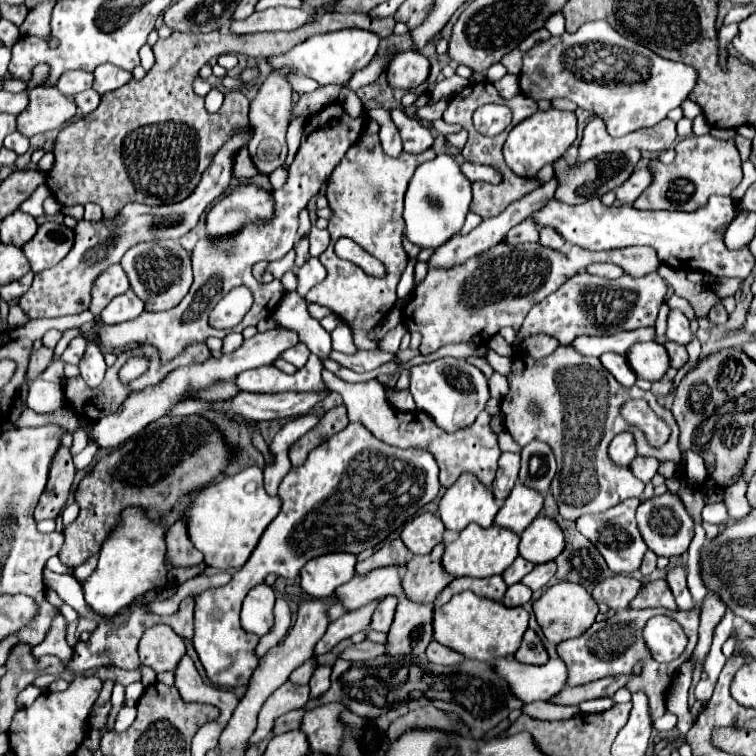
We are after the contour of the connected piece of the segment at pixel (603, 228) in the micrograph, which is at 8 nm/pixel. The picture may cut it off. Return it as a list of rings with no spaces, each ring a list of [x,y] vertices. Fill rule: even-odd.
[[[712,196],[704,208],[696,212],[654,212],[636,210],[634,206],[604,206],[598,198],[586,200],[578,206],[568,206],[558,200],[550,200],[532,220],[538,228],[554,228],[568,244],[586,250],[614,250],[624,246],[652,246],[656,248],[662,264],[676,270],[702,270],[714,276],[730,276],[744,280],[754,268],[754,258],[748,248],[732,252],[724,246],[716,228],[732,220],[732,200],[724,196]]]

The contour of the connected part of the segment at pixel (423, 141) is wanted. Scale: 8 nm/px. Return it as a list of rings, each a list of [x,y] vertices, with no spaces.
[[[390,110],[390,114],[392,114],[392,120],[400,132],[406,152],[418,154],[418,152],[424,152],[432,146],[434,138],[432,138],[430,130],[426,126],[422,126],[416,118],[406,116],[402,110]]]

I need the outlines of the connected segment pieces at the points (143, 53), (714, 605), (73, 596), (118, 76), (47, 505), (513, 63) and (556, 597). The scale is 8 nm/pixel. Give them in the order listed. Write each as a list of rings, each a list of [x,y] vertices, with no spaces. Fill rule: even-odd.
[[[144,44],[140,48],[140,64],[142,68],[148,72],[152,66],[154,66],[154,54],[152,54],[152,46],[150,44]]]
[[[708,594],[702,600],[702,608],[700,608],[700,638],[696,644],[696,650],[692,654],[692,658],[696,662],[700,662],[702,658],[706,658],[710,644],[712,644],[712,636],[714,636],[714,628],[716,624],[722,620],[722,616],[726,614],[726,604],[722,602],[720,596],[716,594]]]
[[[44,568],[44,582],[46,582],[48,588],[56,590],[58,596],[66,604],[70,604],[80,616],[86,616],[86,618],[92,618],[92,620],[102,620],[102,616],[88,612],[88,606],[84,604],[84,596],[80,592],[80,584],[72,576],[60,576],[60,574],[54,574],[48,568]]]
[[[100,64],[94,70],[94,86],[92,88],[98,94],[106,94],[106,92],[112,92],[116,88],[122,88],[130,80],[132,80],[132,72],[116,68],[114,64]]]
[[[62,446],[58,452],[58,460],[52,462],[48,488],[44,490],[44,496],[40,498],[40,504],[36,506],[36,522],[46,518],[56,518],[62,512],[72,488],[74,472],[76,470],[72,464],[72,454],[66,446]]]
[[[518,48],[512,50],[510,54],[506,54],[506,56],[502,58],[502,64],[508,68],[510,74],[518,74],[520,68],[522,68],[522,52],[520,52]]]
[[[554,584],[534,602],[534,616],[544,636],[552,644],[560,644],[568,638],[582,636],[582,632],[586,632],[594,624],[596,614],[598,614],[598,604],[592,600],[586,588],[580,588],[580,584]]]

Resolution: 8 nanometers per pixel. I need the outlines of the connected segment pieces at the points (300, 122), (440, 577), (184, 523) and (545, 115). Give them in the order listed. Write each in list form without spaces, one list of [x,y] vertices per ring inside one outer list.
[[[298,118],[298,120],[292,120],[290,126],[288,126],[288,134],[286,134],[286,144],[288,144],[288,156],[286,156],[286,162],[282,166],[290,166],[290,162],[294,160],[294,154],[300,146],[300,128],[304,126],[304,118]]]
[[[444,542],[434,546],[434,550],[426,556],[412,556],[406,564],[406,576],[402,578],[404,594],[410,600],[436,600],[440,590],[450,584],[454,576],[450,576],[442,568]]]
[[[180,518],[174,526],[166,532],[166,546],[168,546],[168,558],[174,566],[194,566],[204,560],[202,552],[196,550],[188,536],[188,520]]]
[[[550,108],[546,112],[538,110],[530,118],[516,124],[508,140],[504,144],[504,160],[506,164],[518,174],[518,176],[536,176],[536,172],[544,164],[552,164],[558,160],[576,140],[576,116],[574,112],[562,112],[556,108]]]

